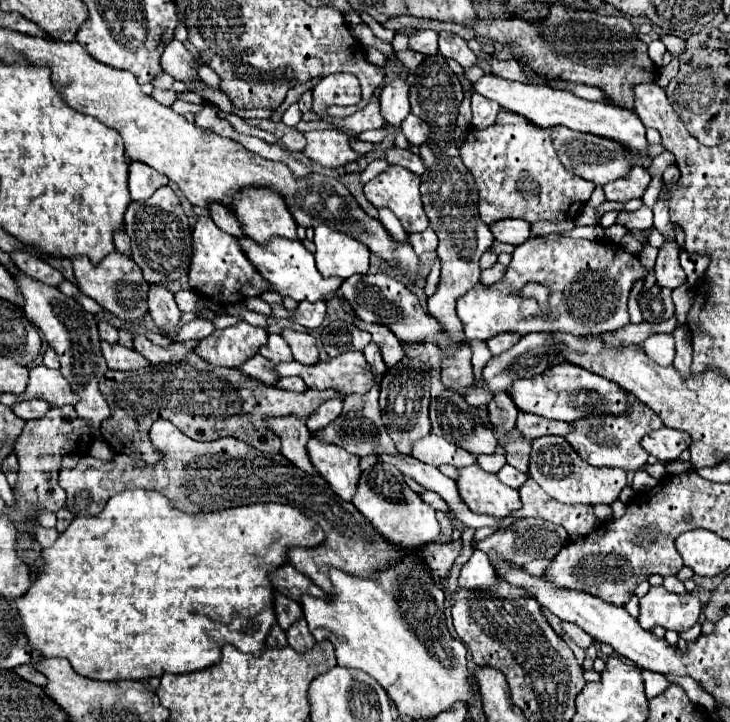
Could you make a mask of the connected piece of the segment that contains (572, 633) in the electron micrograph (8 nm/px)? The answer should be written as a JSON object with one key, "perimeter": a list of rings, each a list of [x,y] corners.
{"perimeter":[[[562,621],[562,629],[564,629],[564,633],[566,633],[578,647],[586,649],[588,645],[592,645],[592,637],[590,637],[584,629],[580,629],[578,625],[568,623],[568,621]]]}

